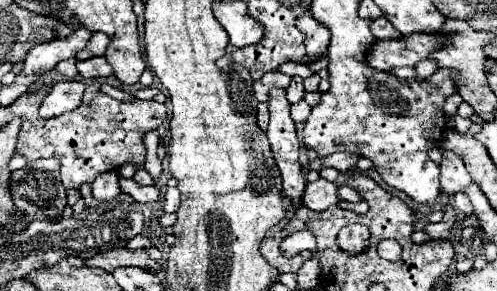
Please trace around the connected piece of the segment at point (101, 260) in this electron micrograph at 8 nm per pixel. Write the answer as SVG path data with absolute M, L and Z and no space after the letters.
M126 247L96 255L86 265L88 267L100 267L106 273L112 273L116 267L140 267L140 269L148 269L148 271L160 271L160 267L162 267L160 261L154 261L146 255L146 249L130 251Z

